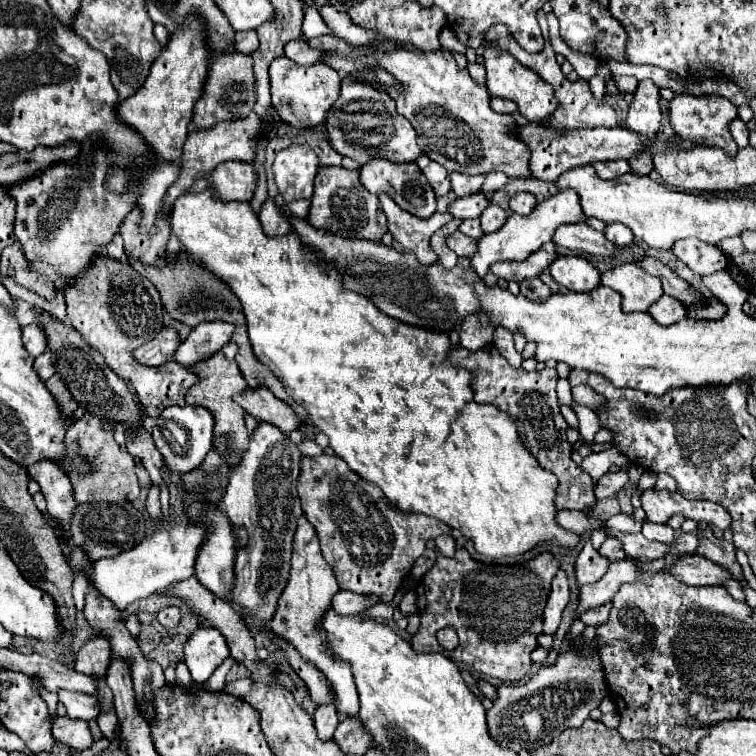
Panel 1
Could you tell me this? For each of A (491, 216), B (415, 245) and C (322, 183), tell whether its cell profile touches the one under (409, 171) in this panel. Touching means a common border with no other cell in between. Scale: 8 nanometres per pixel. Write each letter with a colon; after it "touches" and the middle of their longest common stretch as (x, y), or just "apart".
A: apart
B: touches (404, 209)
C: touches (364, 186)

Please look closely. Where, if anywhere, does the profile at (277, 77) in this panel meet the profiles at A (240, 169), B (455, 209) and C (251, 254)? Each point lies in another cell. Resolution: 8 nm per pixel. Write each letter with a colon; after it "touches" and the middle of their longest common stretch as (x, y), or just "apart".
A: apart
B: apart
C: apart

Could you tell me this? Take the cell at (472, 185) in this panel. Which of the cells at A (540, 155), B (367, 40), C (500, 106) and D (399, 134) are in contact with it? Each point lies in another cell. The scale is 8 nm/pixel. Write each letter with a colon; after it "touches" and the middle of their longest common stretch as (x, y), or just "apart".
A: apart
B: touches (467, 174)
C: apart
D: apart

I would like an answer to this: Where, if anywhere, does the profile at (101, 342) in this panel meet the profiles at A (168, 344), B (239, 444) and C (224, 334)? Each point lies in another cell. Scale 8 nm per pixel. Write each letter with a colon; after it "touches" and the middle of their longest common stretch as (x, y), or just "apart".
A: touches (145, 364)
B: touches (193, 384)
C: touches (179, 363)

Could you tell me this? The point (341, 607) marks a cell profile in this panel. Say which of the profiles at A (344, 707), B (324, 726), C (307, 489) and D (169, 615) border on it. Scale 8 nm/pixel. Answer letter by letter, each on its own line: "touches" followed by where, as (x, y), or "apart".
A: touches (332, 598)
B: apart
C: touches (362, 593)
D: apart

